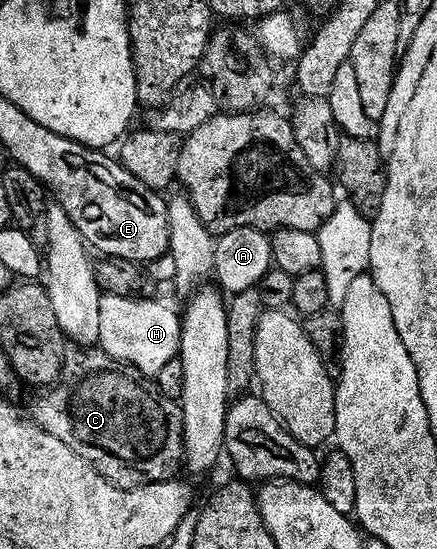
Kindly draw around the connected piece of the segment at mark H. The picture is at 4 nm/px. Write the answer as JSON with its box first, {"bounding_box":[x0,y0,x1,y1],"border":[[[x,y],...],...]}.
{"bounding_box":[99,294,182,377],"border":[[[102,294],[99,305],[99,314],[103,316],[99,325],[100,350],[111,356],[114,363],[125,363],[146,377],[155,377],[159,369],[166,368],[167,361],[181,354],[182,316],[177,316],[167,304],[157,302],[156,298],[128,299]]]}

